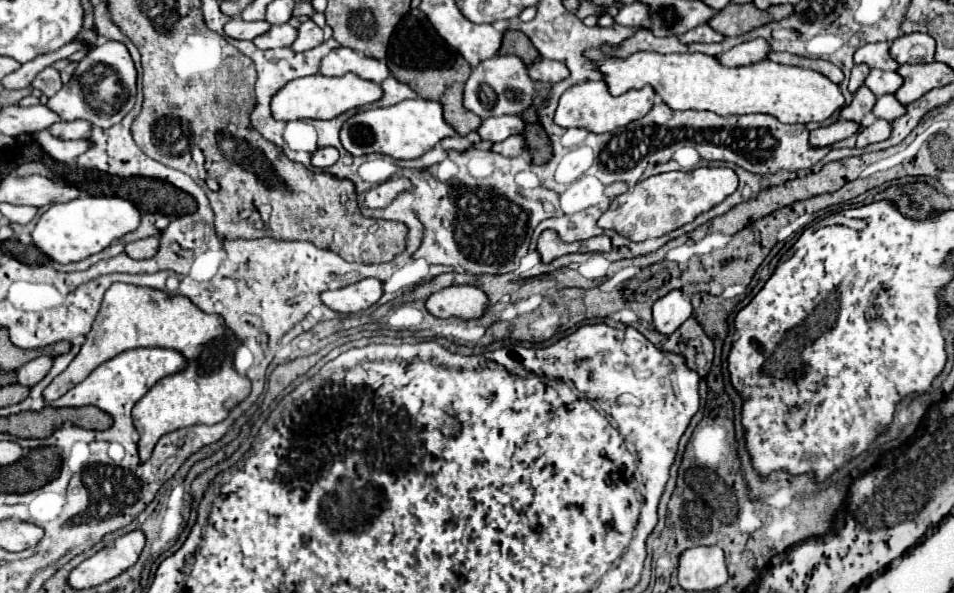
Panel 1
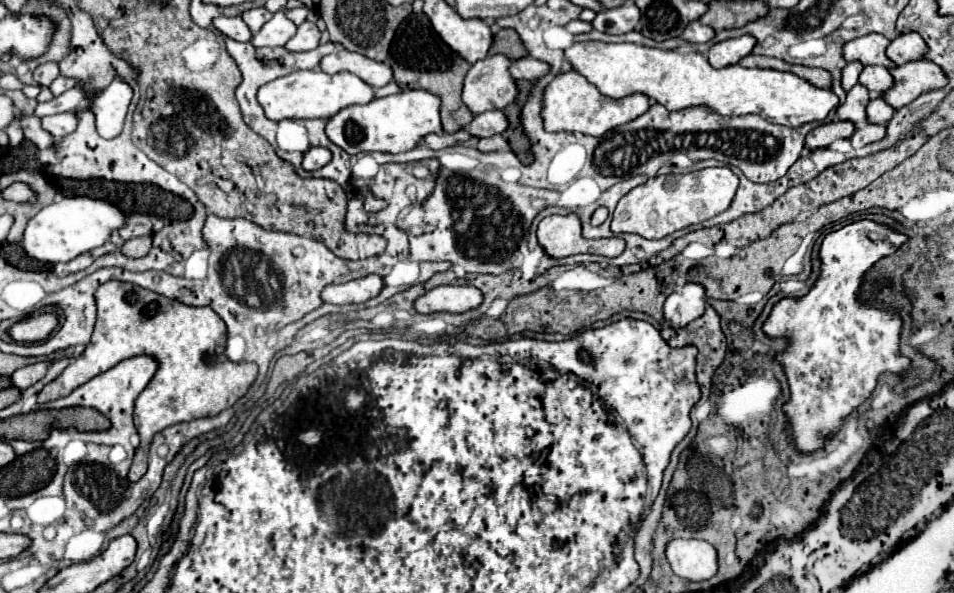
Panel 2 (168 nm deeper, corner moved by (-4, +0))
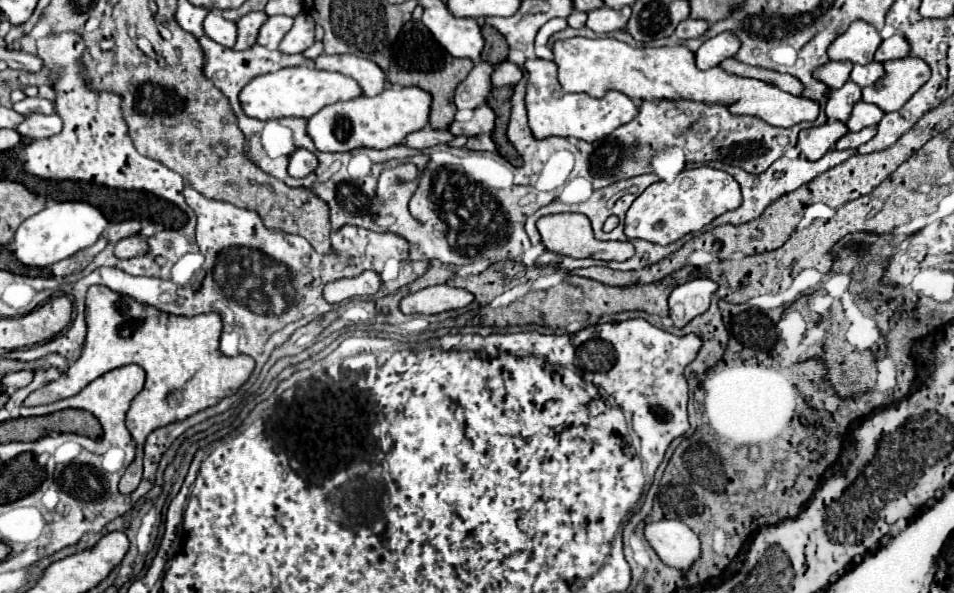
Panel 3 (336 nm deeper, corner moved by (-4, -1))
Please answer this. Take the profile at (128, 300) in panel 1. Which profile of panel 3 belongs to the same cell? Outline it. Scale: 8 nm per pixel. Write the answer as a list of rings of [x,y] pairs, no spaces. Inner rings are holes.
[[[105,286],[89,288],[85,320],[87,340],[81,356],[69,366],[63,378],[31,392],[23,404],[39,406],[75,396],[103,372],[125,364],[139,364],[147,372],[147,380],[145,388],[137,394],[127,412],[127,428],[137,442],[137,456],[119,482],[119,492],[131,494],[143,478],[141,452],[145,436],[149,436],[155,428],[167,426],[171,422],[181,422],[235,394],[249,380],[255,368],[255,360],[245,354],[229,358],[219,352],[221,316],[215,312],[191,318],[173,316],[161,312],[159,308],[149,308],[149,304],[141,304],[129,296],[121,296]]]

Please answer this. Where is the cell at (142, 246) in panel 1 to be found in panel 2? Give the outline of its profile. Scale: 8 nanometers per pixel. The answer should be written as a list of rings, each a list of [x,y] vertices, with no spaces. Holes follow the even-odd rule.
[[[135,237],[125,241],[125,245],[121,247],[121,253],[127,257],[145,257],[151,249],[151,237]]]

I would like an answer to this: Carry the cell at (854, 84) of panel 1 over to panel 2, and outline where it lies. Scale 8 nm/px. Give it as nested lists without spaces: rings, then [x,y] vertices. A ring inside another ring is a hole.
[[[847,63],[847,65],[843,67],[843,71],[841,71],[841,87],[843,87],[845,91],[849,91],[849,89],[857,83],[861,69],[863,69],[861,63]]]

